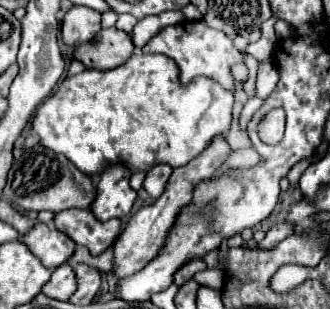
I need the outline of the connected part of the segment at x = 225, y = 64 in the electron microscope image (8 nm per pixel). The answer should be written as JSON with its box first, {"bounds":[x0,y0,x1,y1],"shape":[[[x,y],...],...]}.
{"bounds":[142,21,242,89],"shape":[[[184,21],[180,25],[170,25],[158,31],[152,39],[142,48],[143,53],[161,53],[174,59],[180,67],[182,83],[188,83],[194,77],[210,77],[222,83],[226,89],[234,89],[234,79],[230,75],[230,65],[242,61],[242,55],[232,45],[232,39],[226,37],[222,31],[214,31],[204,21]]]}

